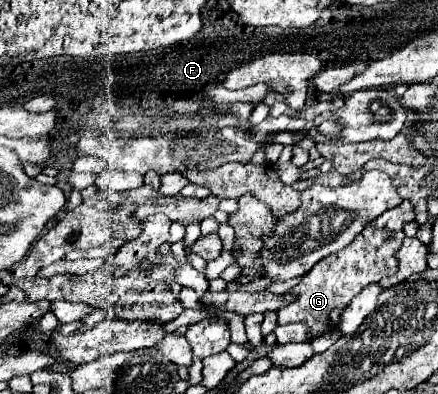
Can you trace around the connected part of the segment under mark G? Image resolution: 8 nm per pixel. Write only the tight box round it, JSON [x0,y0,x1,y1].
[279,202,415,340]

